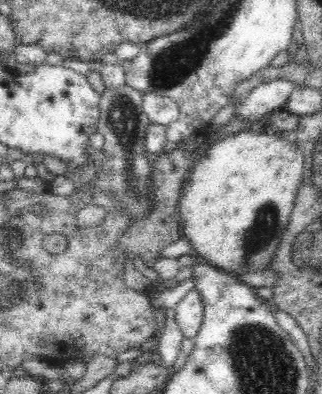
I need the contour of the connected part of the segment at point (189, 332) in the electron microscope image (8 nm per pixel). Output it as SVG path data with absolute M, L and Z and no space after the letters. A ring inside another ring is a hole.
M193 288L173 308L170 313L171 323L181 329L185 339L193 341L201 328L203 313L201 294Z

